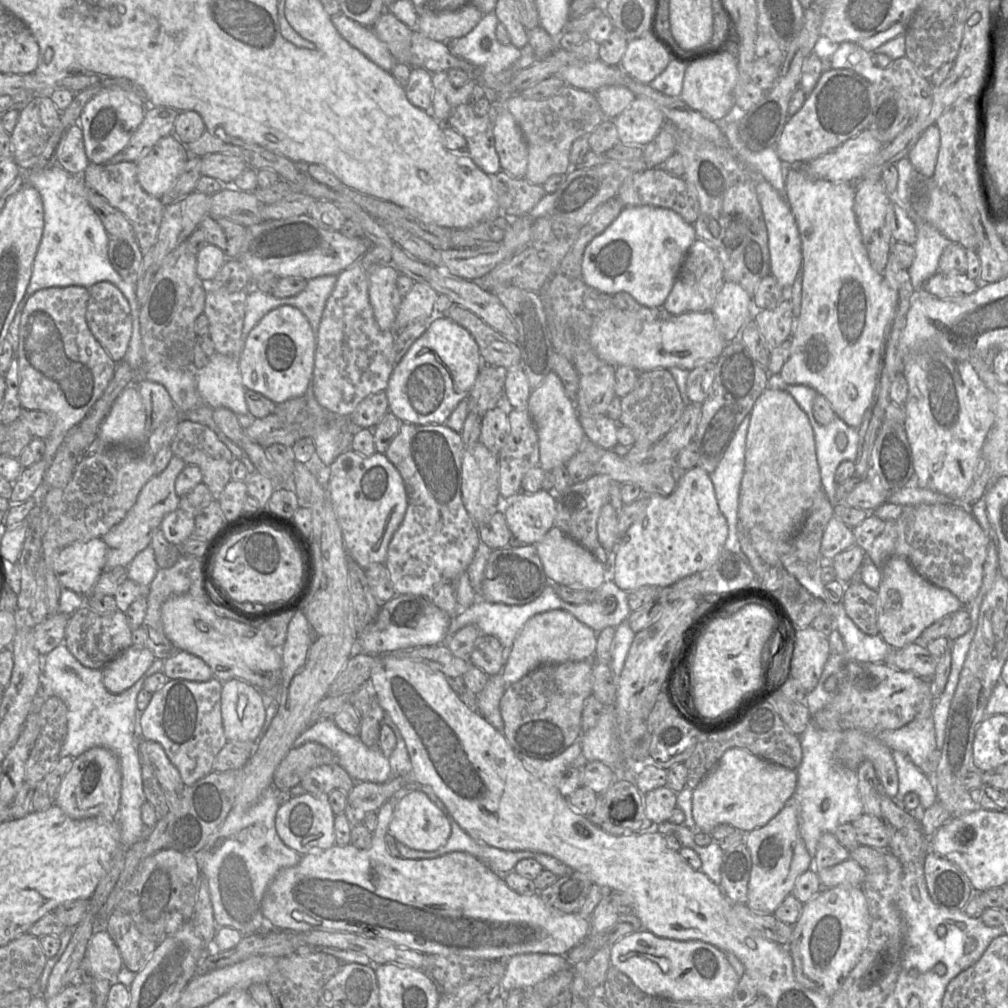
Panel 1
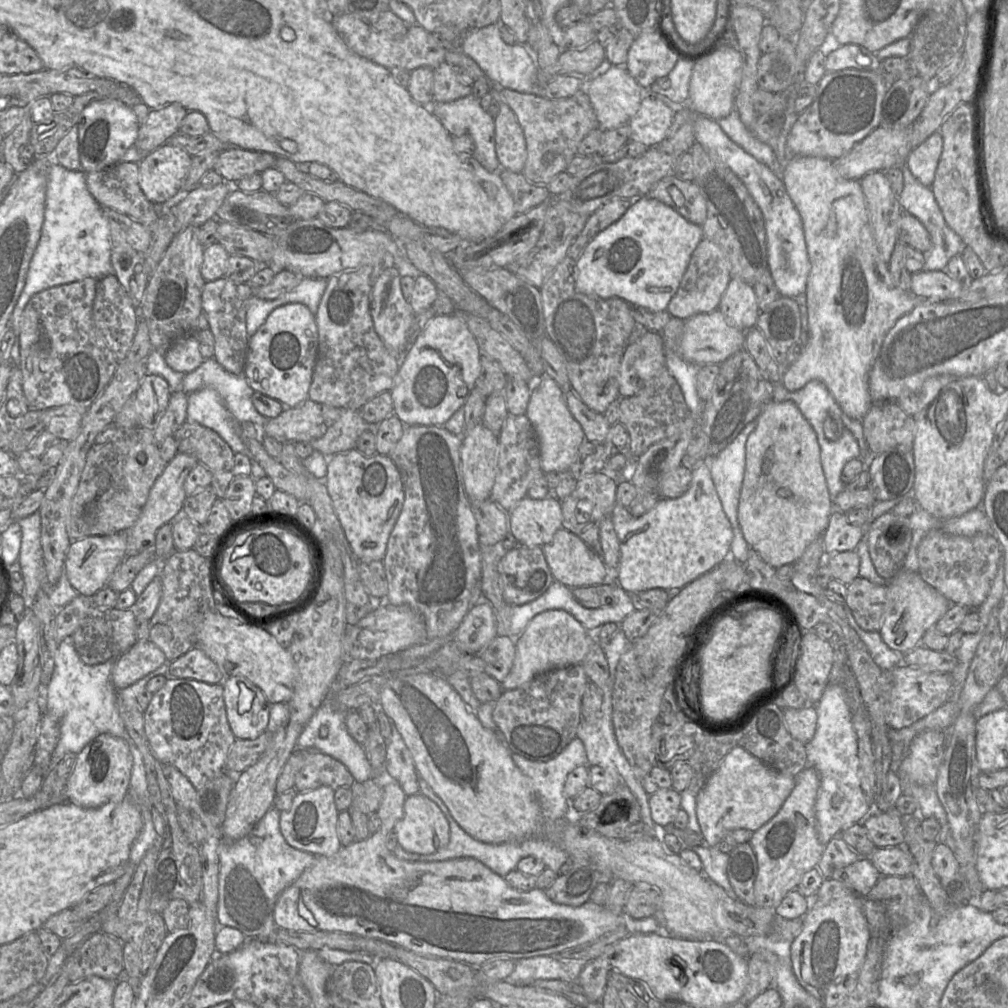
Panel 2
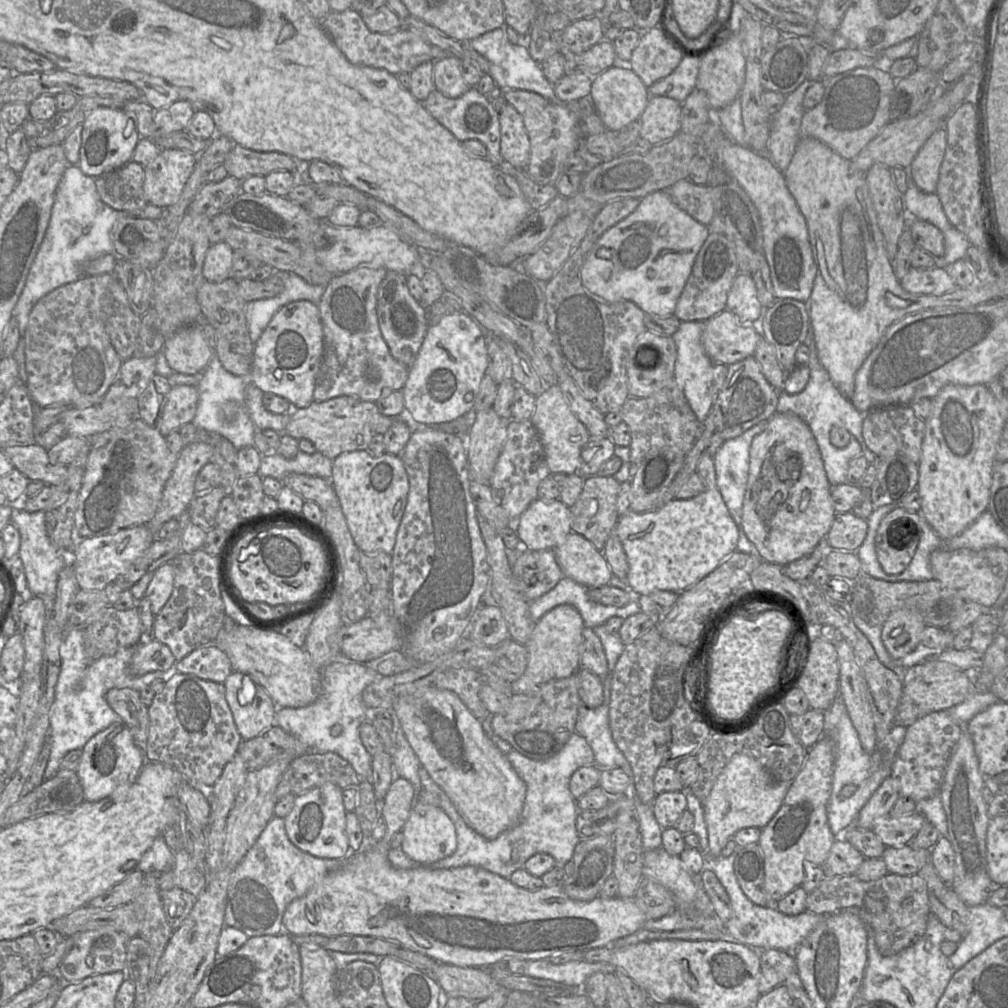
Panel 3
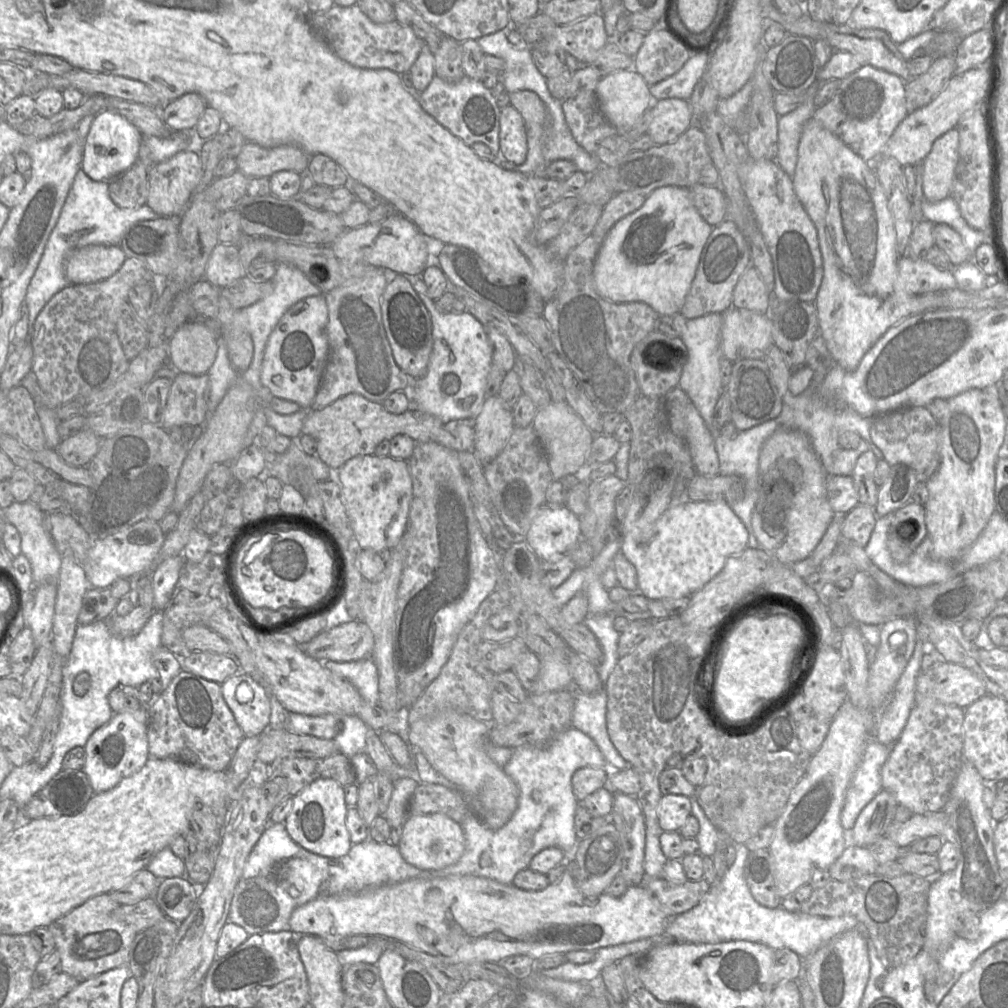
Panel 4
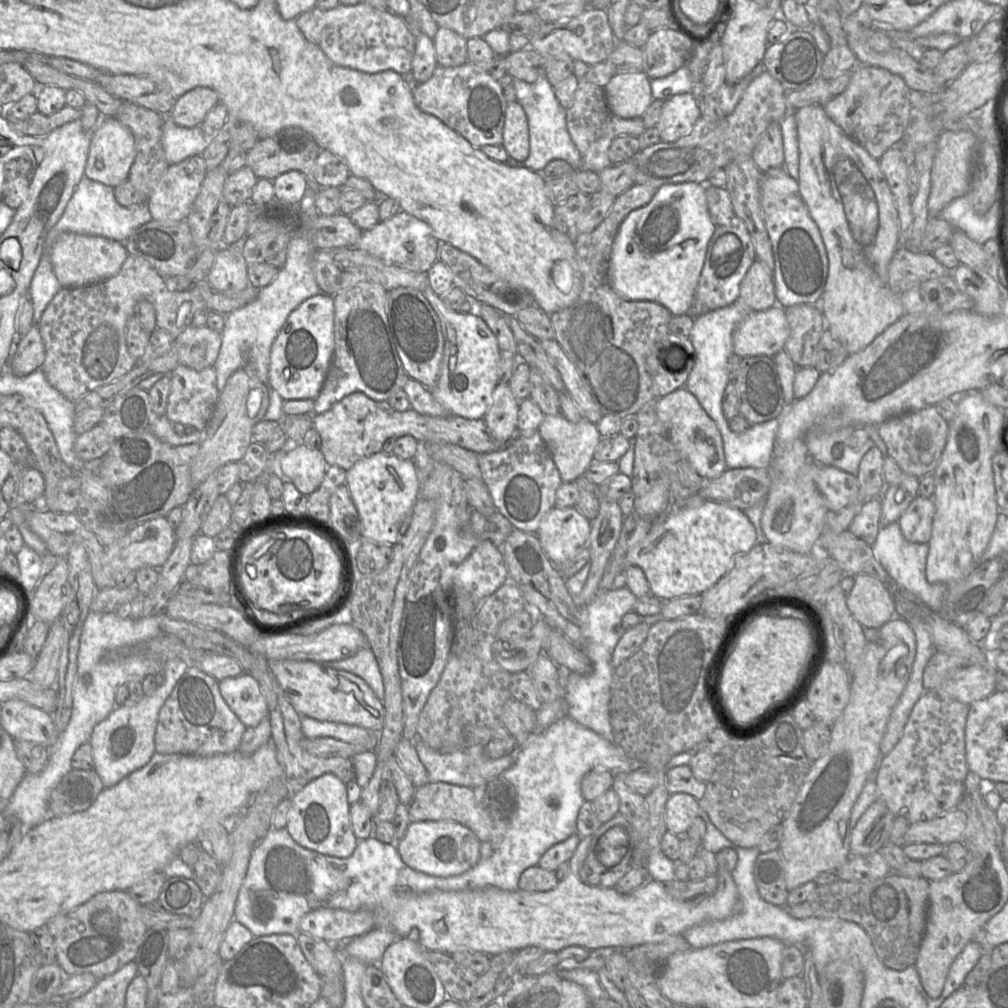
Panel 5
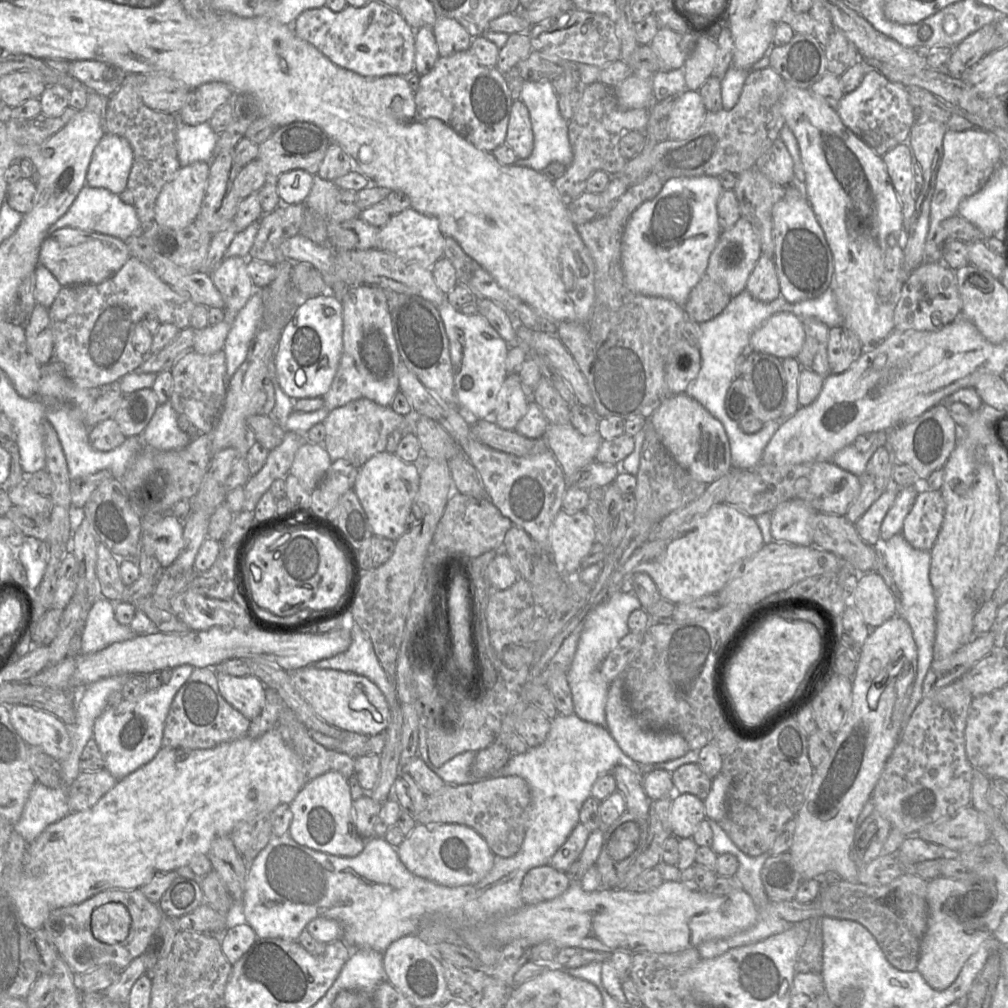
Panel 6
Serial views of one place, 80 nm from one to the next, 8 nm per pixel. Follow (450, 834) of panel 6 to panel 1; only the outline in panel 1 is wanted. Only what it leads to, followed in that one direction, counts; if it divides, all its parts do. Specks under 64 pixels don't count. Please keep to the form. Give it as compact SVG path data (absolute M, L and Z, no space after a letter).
M417 786L397 797L388 833L409 848L434 851L446 843L451 834L451 827L445 814Z

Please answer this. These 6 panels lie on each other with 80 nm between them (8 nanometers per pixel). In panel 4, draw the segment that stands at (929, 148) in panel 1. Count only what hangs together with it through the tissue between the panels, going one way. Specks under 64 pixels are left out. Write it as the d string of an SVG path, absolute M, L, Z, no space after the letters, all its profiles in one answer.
M956 127L937 138L923 160L925 200L935 203L951 196L959 159L959 133Z

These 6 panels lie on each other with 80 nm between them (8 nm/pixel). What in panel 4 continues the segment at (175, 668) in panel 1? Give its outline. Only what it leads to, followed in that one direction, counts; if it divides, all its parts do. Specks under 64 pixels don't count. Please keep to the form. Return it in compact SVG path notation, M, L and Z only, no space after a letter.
M192 652L180 659L183 671L218 684L231 676L244 673L229 657L212 652Z

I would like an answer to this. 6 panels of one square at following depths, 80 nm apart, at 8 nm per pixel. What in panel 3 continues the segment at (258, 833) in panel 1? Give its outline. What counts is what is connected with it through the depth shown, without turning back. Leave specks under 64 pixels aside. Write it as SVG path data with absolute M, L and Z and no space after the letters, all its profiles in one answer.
M273 816L230 877L225 926L239 929L248 937L280 934L286 907L345 861L346 857L320 858L300 850L288 838L284 818Z

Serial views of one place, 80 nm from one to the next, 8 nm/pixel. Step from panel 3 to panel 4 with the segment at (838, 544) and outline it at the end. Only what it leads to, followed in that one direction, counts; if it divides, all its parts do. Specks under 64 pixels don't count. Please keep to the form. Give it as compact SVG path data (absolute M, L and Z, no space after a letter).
M858 504L844 515L841 528L841 540L865 547L875 527L877 515L875 509Z

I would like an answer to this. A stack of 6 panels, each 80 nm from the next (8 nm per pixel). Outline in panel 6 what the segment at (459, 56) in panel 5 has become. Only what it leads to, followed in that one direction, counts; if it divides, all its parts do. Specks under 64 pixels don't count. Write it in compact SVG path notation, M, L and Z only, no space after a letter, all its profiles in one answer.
M437 16L433 32L440 57L468 50L473 40L458 21L445 16Z

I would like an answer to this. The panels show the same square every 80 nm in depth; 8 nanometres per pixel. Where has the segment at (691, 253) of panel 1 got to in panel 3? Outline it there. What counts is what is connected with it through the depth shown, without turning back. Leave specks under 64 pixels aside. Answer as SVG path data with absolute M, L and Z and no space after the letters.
M710 233L701 246L673 314L680 321L706 321L726 309L729 290L739 268L734 249L722 234Z

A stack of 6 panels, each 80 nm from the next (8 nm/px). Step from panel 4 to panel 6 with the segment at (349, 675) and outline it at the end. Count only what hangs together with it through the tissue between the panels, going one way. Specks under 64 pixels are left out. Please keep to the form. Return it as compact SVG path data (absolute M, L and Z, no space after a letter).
M355 623L350 633L351 645L347 651L310 666L320 670L336 670L366 677L383 693L389 708L400 705L396 688L379 663L369 635Z

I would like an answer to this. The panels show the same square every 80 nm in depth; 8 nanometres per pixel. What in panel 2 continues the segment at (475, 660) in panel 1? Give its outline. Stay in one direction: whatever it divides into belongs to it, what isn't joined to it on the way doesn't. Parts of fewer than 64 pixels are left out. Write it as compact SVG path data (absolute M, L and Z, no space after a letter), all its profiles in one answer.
M496 636L486 648L475 655L484 661L485 672L501 684L512 668L515 653L515 639Z

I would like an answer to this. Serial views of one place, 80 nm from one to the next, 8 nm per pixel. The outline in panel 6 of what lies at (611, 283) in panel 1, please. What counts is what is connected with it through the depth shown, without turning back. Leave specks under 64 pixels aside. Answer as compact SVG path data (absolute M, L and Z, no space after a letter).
M716 176L676 177L665 181L661 191L640 205L628 219L621 244L621 265L626 287L637 294L663 297L684 307L691 290L706 274L709 257L722 231L717 201L722 188Z

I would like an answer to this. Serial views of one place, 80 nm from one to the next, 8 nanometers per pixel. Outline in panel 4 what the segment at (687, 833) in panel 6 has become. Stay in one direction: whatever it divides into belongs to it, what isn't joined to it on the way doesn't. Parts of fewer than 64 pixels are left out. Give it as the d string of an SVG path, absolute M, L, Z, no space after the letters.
M666 794L660 799L658 823L662 831L679 832L691 815L690 798L680 794Z

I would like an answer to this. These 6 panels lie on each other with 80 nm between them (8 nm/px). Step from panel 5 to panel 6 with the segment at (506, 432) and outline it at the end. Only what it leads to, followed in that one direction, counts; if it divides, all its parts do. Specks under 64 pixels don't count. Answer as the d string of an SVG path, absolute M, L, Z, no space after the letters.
M518 373L508 375L499 391L496 407L495 423L505 430L514 430L517 423L528 410L531 397L523 391Z

